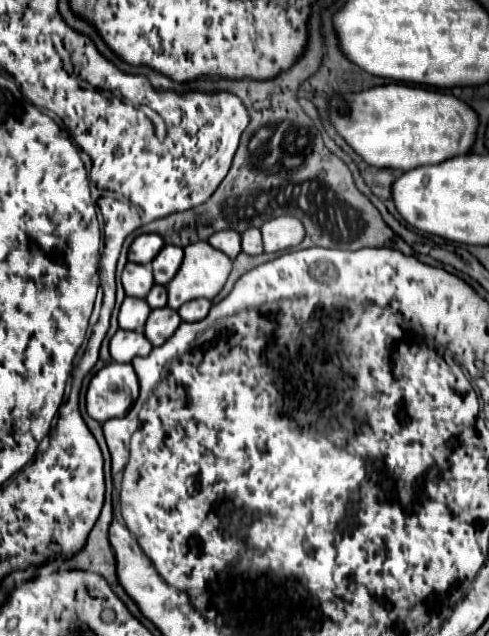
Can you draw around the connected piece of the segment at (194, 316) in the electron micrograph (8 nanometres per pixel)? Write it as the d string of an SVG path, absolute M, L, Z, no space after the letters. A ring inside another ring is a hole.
M193 299L193 301L187 301L187 303L179 309L179 315L181 315L183 321L189 321L189 323L201 321L201 319L209 313L211 305L213 305L213 303L211 303L209 299Z

